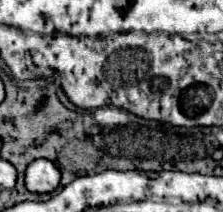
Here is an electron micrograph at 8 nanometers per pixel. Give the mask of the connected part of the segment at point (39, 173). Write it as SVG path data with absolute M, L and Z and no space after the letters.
M34 160L26 168L26 188L30 192L52 192L60 184L60 170L50 160Z

